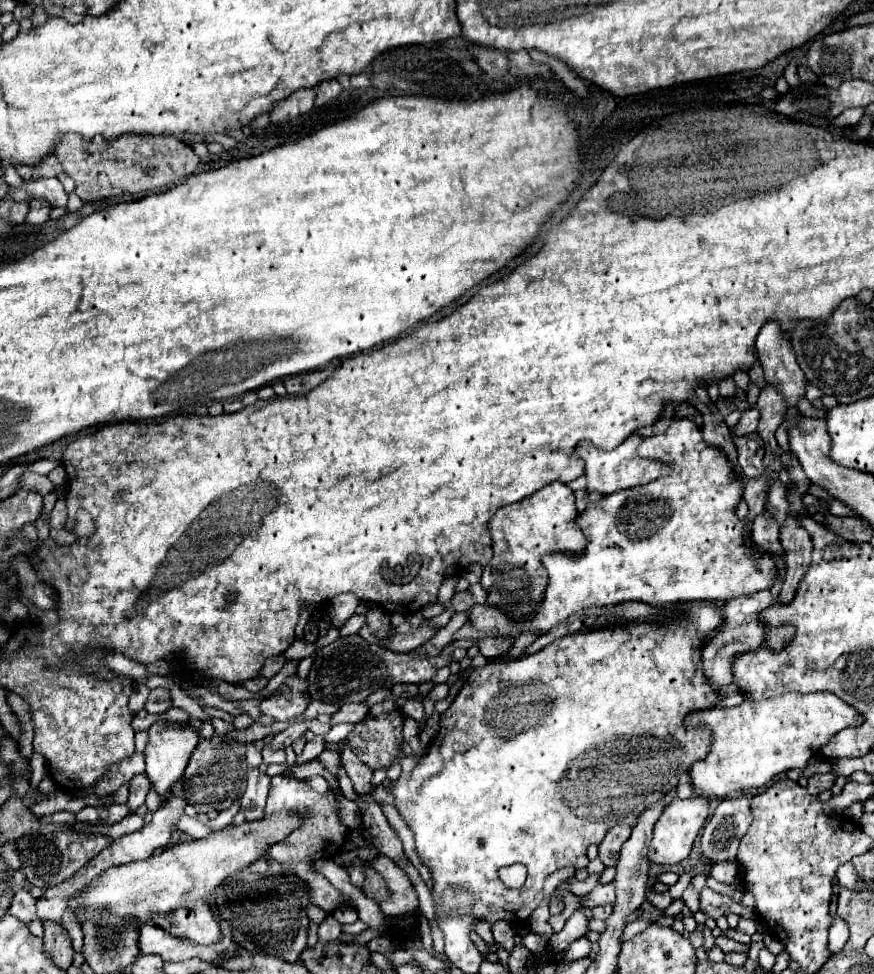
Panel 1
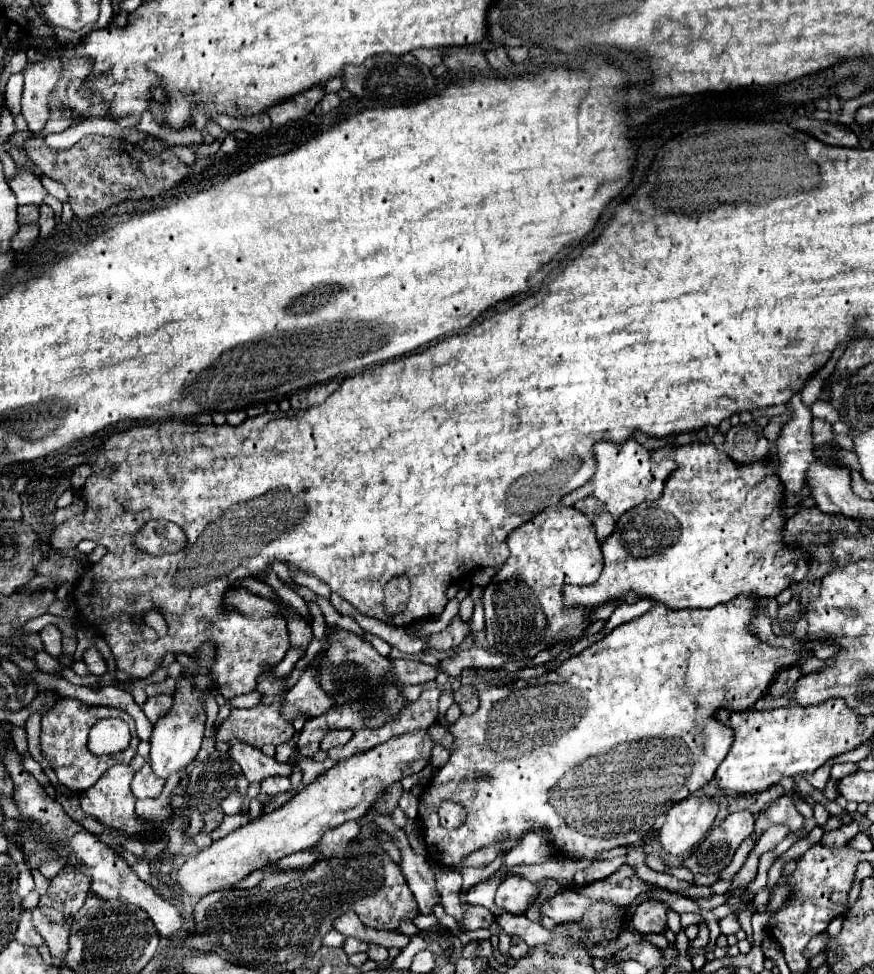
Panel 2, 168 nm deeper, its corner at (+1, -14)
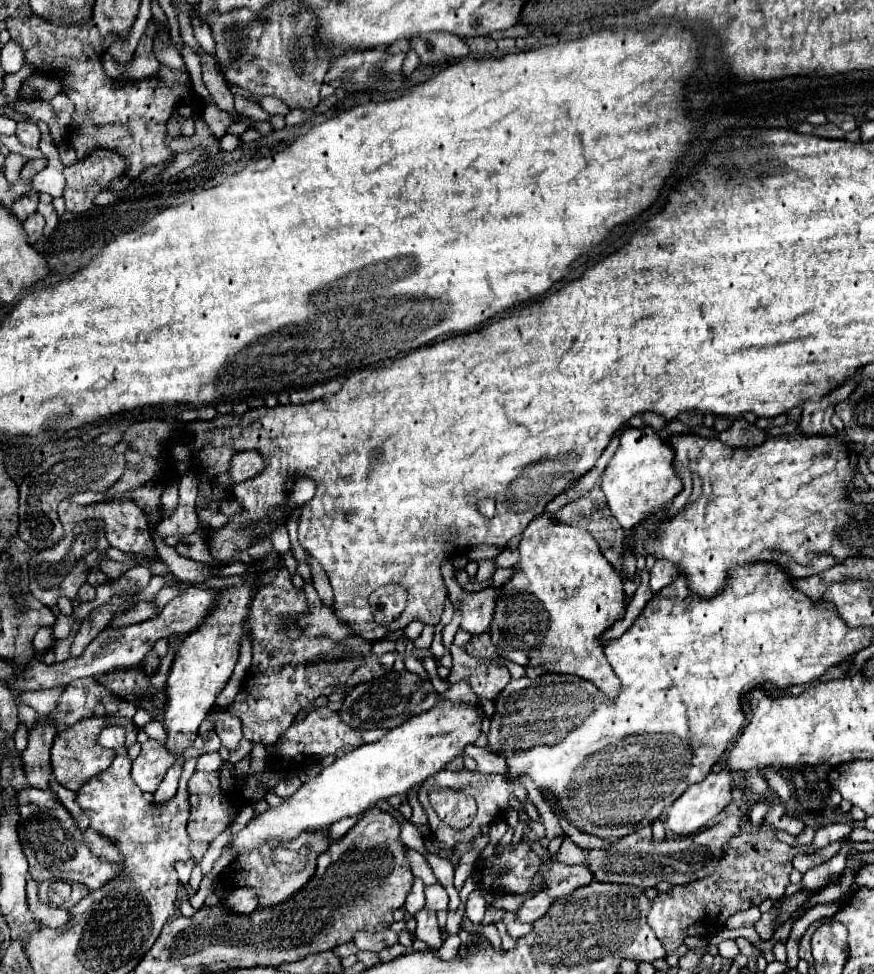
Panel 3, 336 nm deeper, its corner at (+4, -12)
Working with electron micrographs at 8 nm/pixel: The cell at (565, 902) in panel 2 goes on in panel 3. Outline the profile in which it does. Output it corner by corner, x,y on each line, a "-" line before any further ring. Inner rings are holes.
538,891
534,897
528,897
520,909
516,911
516,917
520,923
534,923
538,917
544,915
544,911
550,907
552,899
544,893
544,891

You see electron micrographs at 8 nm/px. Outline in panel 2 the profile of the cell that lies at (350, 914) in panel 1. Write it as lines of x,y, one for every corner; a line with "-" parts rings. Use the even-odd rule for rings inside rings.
347,937
345,943
343,943
343,949
347,955
353,955
353,953
365,953
367,951
367,943
365,941
359,941
355,937

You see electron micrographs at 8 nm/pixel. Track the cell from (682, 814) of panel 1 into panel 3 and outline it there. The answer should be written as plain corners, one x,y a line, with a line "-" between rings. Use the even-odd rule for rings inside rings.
720,767
720,771
710,771
708,777
702,783
690,785
680,799
674,801
674,805
666,813
666,829
674,831
678,837
686,837
692,833
698,833
710,819
714,819
726,805
732,801
732,777
726,767

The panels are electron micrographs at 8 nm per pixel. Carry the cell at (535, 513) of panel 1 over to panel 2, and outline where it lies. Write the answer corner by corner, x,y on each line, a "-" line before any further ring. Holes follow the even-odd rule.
557,503
555,507
547,507
531,521
517,527
507,537
507,547
511,551
509,559
497,571
493,581
483,589
483,607
485,607
485,631
491,649
503,655
519,655
519,657
535,657
539,651
551,647
555,637
569,639
579,637
587,623
587,611
565,611
561,605
561,587
563,583
587,585
599,579
603,571
603,555
599,549
599,541
595,537
595,529
591,531
589,519
579,513
575,507
567,507

